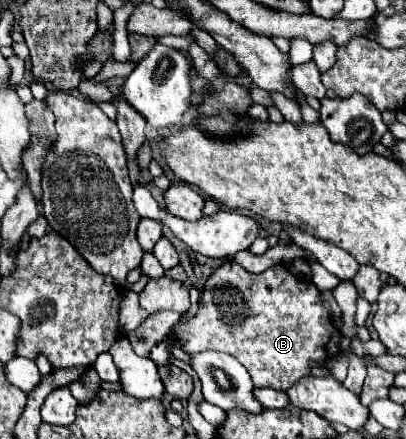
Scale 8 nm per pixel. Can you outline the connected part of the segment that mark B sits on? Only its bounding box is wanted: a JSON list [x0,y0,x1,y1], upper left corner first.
[177,259,341,391]

